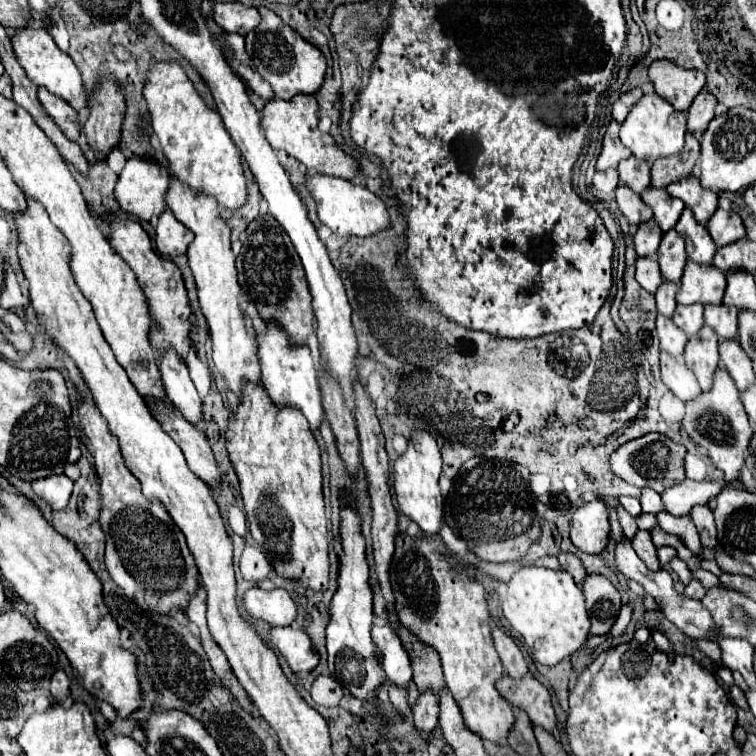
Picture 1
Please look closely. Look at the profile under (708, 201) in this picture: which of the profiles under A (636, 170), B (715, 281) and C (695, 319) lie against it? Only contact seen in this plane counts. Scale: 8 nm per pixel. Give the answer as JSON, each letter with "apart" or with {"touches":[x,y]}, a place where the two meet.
{"A":"apart","B":"apart","C":"apart"}

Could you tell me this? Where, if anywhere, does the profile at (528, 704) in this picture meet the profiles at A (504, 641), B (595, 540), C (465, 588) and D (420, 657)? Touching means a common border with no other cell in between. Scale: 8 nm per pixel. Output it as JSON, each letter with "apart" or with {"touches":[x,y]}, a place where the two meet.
{"A":{"touches":[515,679]},"B":"apart","C":{"touches":[502,695]},"D":"apart"}

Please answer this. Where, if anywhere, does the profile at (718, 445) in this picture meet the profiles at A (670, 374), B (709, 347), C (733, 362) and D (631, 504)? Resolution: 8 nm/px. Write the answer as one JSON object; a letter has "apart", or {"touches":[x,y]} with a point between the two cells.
{"A":{"touches":[694,398]},"B":{"touches":[712,381]},"C":{"touches":[731,378]},"D":"apart"}

